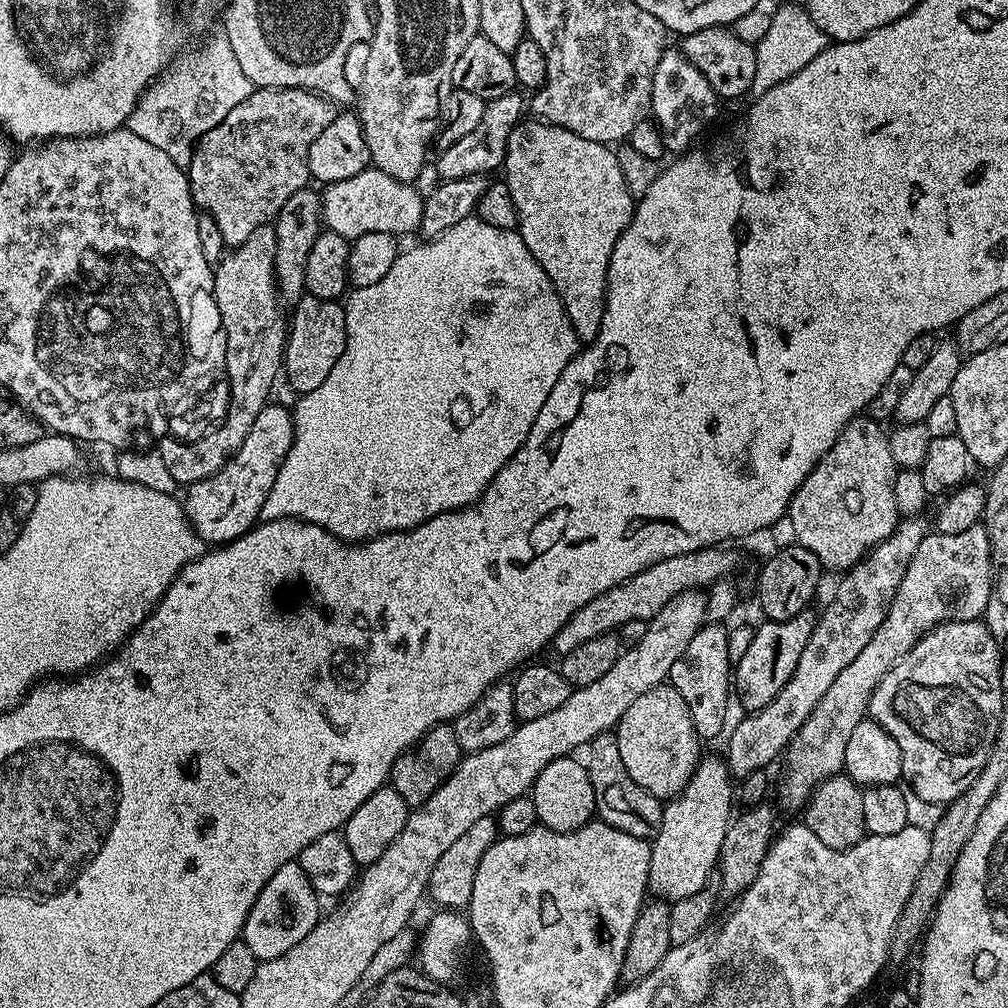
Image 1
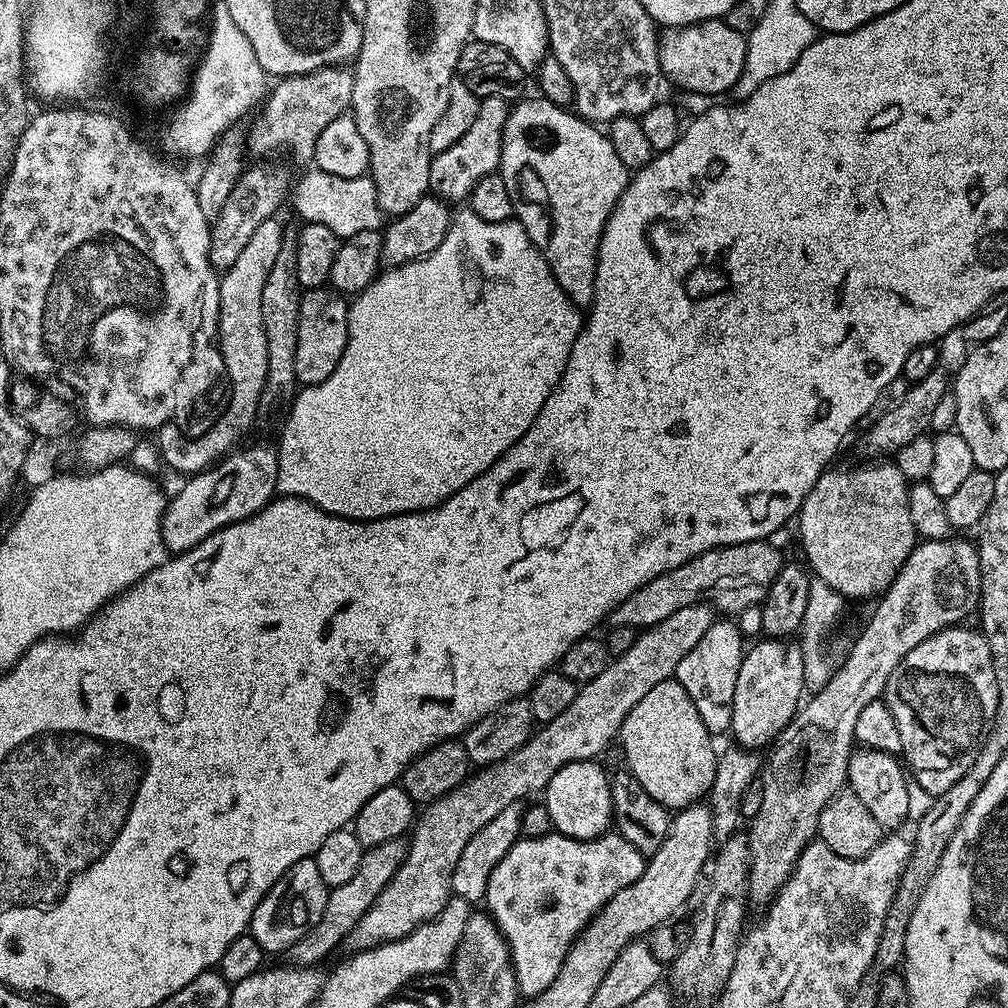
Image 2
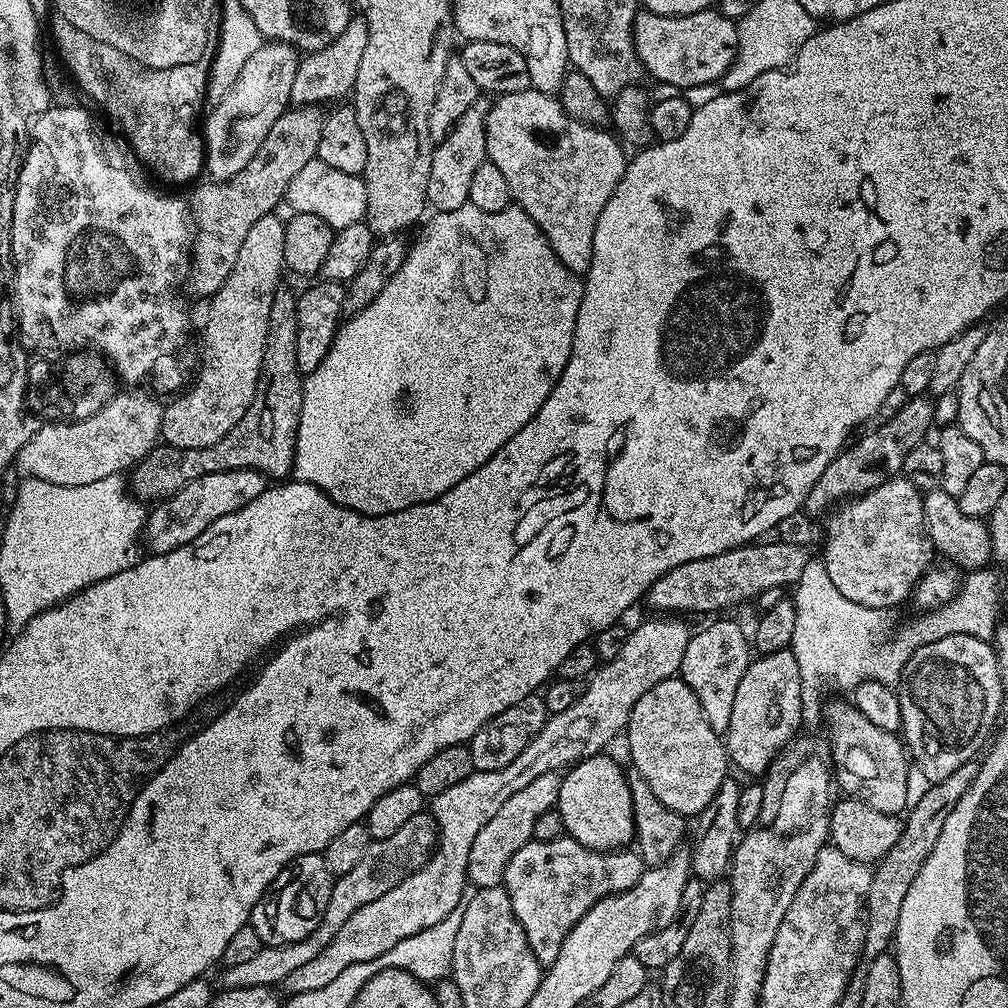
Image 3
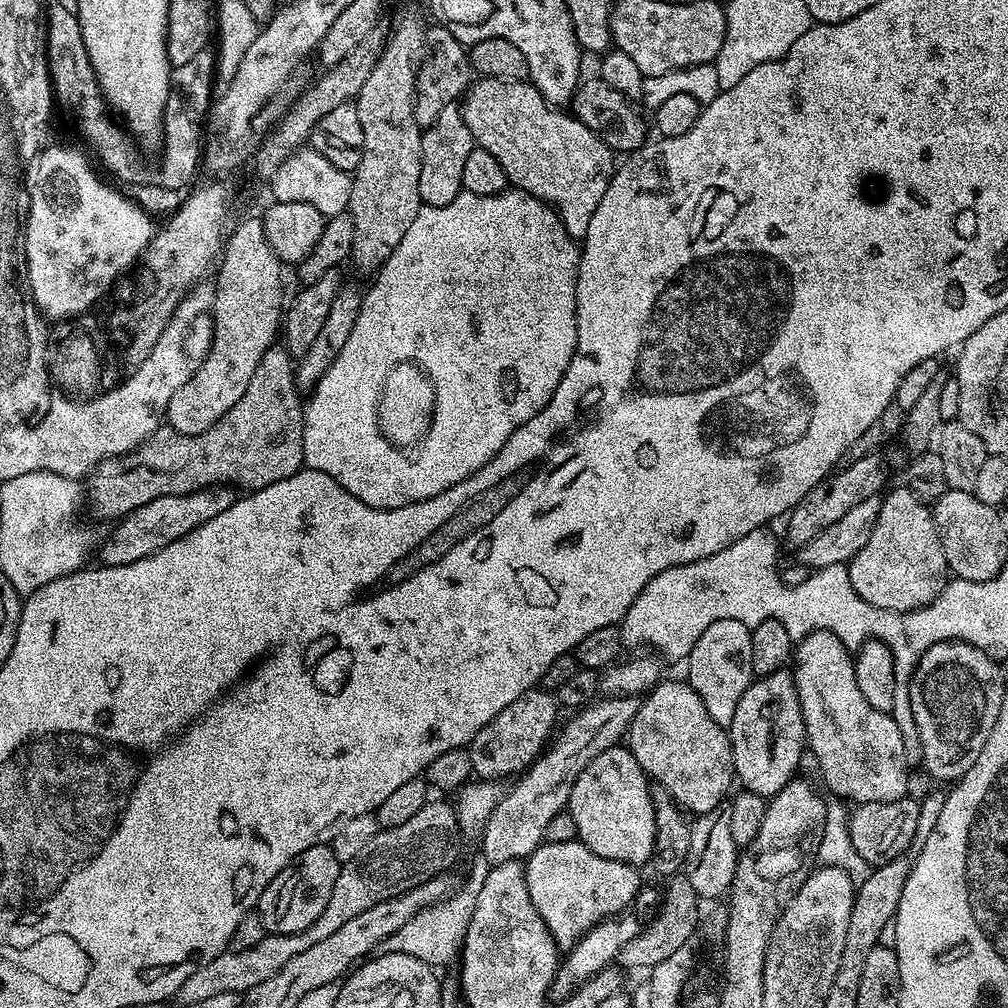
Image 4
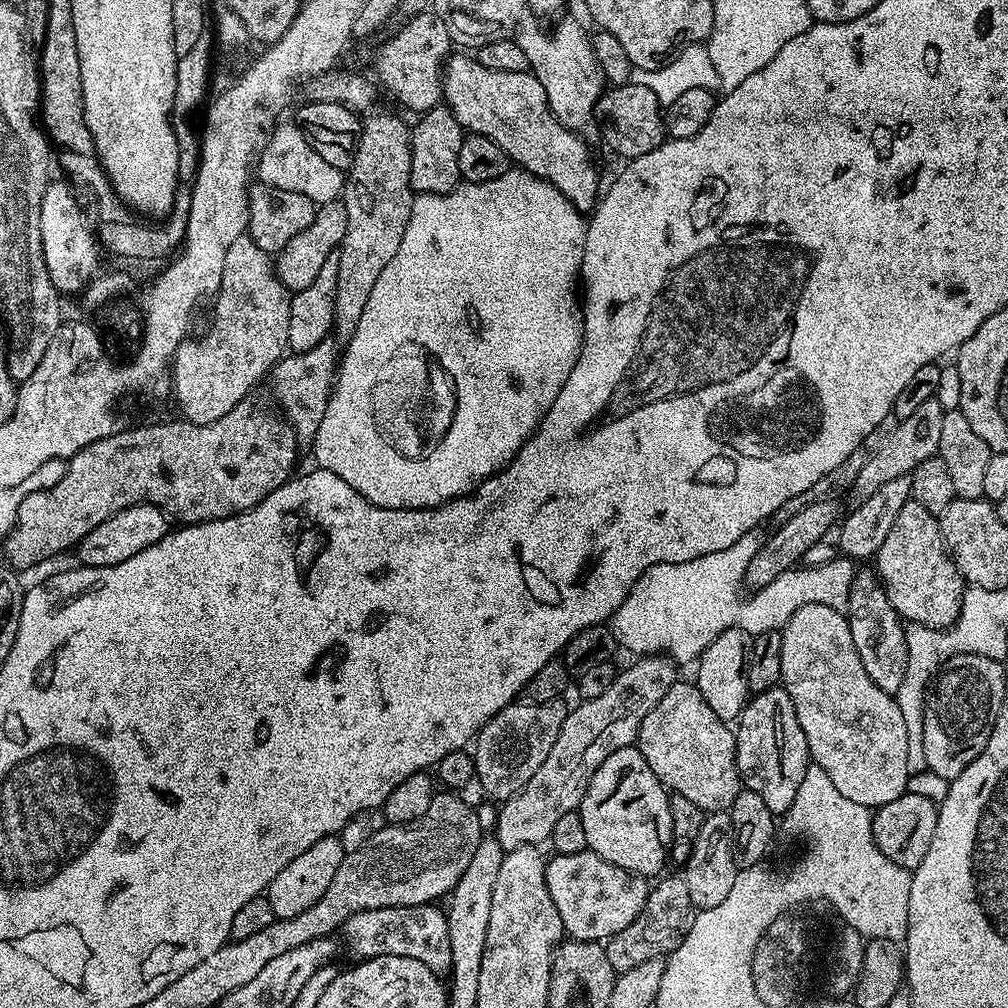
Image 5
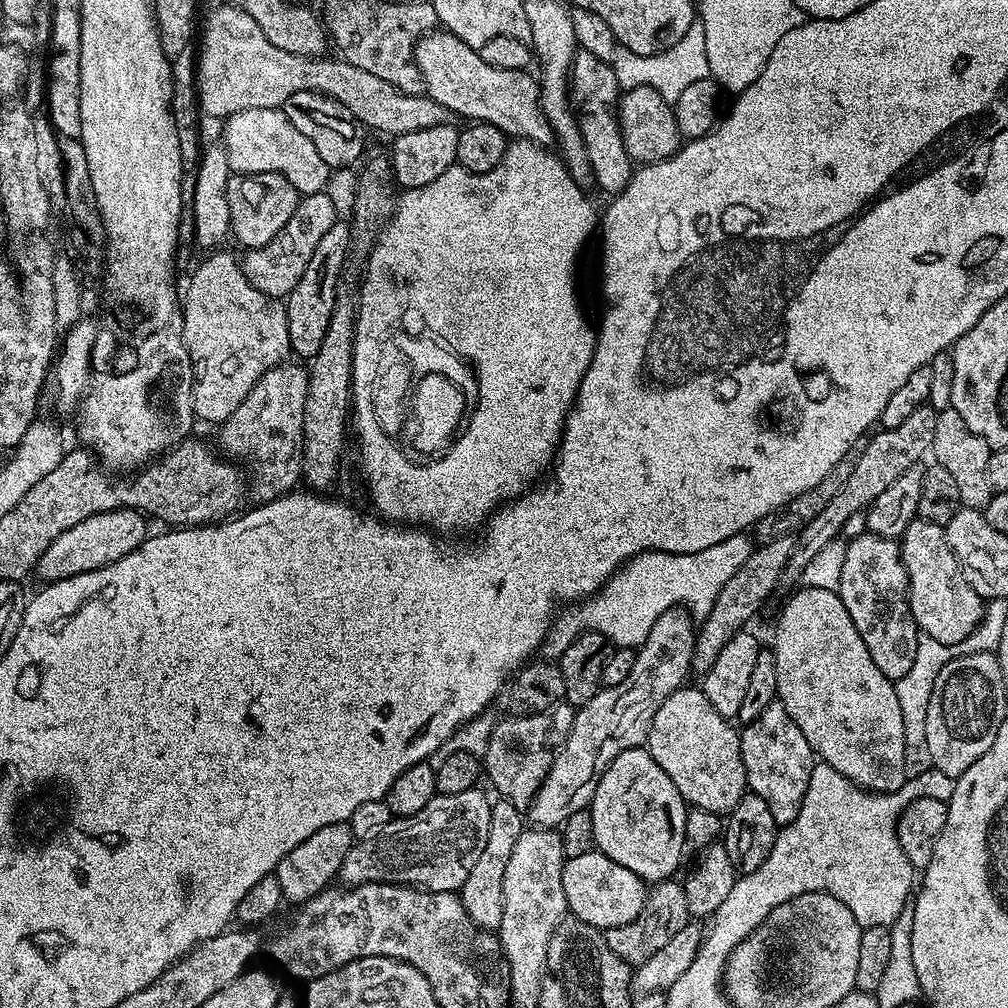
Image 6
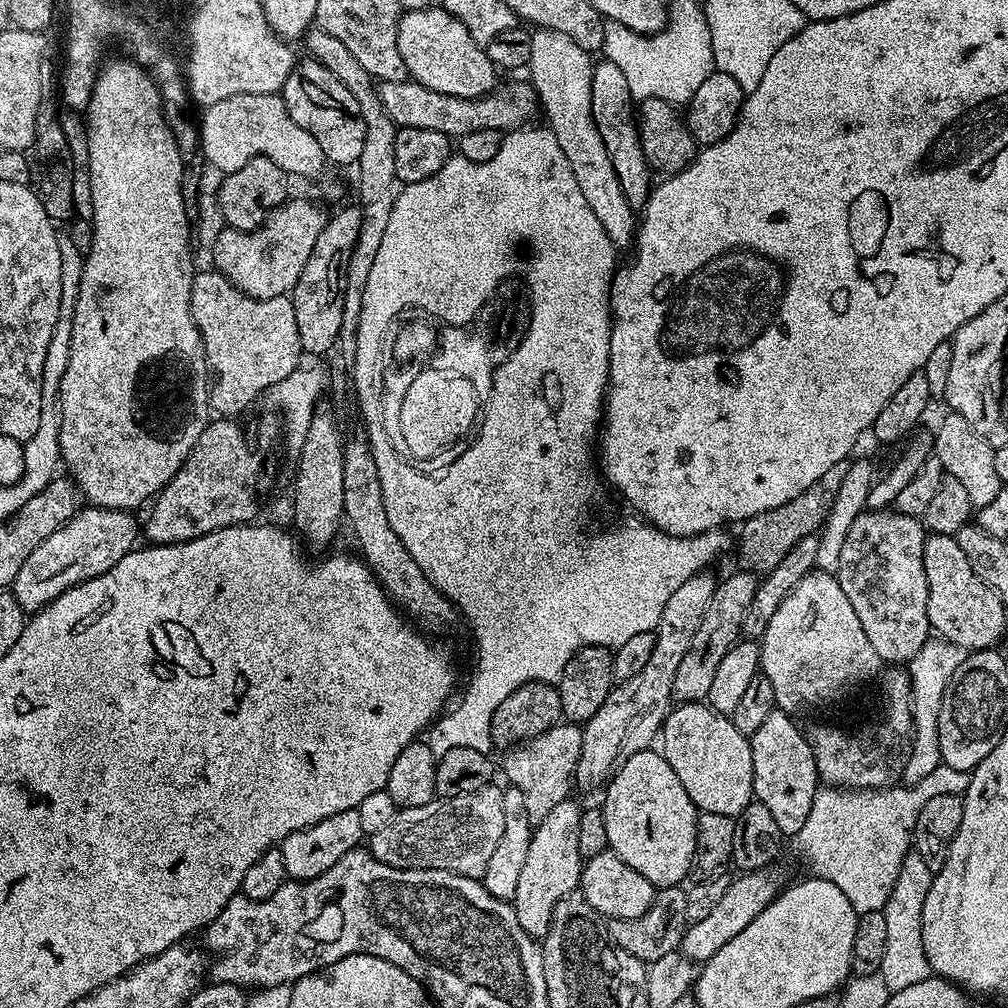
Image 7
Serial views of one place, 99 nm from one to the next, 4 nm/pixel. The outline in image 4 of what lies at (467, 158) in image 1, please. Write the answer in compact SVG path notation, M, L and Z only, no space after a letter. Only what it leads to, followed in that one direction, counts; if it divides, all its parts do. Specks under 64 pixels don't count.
M459 103L446 106L429 128L422 132L422 175L418 177L420 199L430 206L450 206L462 191L462 169L474 146L470 126L466 126Z

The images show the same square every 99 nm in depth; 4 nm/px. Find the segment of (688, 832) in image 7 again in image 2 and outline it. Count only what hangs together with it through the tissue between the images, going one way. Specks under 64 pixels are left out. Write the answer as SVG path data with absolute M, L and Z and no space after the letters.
M593 760L570 762L550 778L542 793L542 802L546 810L550 810L550 822L553 829L561 836L573 836L575 840L593 840L605 835L613 827L612 799L610 798L610 782L603 763Z

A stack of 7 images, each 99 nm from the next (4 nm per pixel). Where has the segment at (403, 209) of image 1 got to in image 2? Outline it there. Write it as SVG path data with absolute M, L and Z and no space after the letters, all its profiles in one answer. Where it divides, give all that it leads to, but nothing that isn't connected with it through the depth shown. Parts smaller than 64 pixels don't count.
M313 167L300 181L295 181L290 192L290 204L296 207L304 224L321 224L341 238L362 234L362 230L377 230L381 227L382 213L378 206L378 194L371 175L358 178L338 178L338 174L326 174Z

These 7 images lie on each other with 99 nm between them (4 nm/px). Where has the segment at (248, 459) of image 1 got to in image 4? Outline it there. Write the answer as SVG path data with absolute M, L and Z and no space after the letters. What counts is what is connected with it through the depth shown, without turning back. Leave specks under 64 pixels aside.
M231 486L203 488L201 492L154 498L154 502L146 502L146 506L138 506L138 510L115 521L116 529L100 548L99 563L104 566L126 566L130 562L138 562L138 558L146 558L162 550L162 546L170 546L170 542L190 534L190 530L194 530L202 522L210 522L214 514L230 510L236 499L237 489Z

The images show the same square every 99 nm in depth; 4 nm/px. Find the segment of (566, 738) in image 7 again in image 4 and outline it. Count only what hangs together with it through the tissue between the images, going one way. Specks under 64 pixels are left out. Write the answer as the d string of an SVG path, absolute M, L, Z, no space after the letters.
M533 690L510 702L510 706L506 706L502 714L482 726L482 730L474 734L471 744L467 745L473 773L481 780L504 782L507 776L516 778L527 772L553 739L557 727L556 712L558 701L548 690Z

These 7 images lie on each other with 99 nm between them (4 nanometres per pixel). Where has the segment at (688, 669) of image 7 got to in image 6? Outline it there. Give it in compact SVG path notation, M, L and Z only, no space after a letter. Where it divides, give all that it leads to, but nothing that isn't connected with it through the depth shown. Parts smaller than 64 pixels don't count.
M791 535L777 536L775 540L769 540L753 547L750 558L746 558L746 562L738 566L734 578L730 578L730 582L722 586L722 594L718 594L710 614L703 617L701 624L704 625L699 625L692 655L693 673L708 672L710 666L714 666L714 662L718 659L718 654L722 654L722 646L726 646L726 642L730 642L734 634L741 632L755 618L756 611L763 606L764 600L770 599L772 591L779 583L781 584L784 567L786 562L790 562L790 554L795 548L796 540Z

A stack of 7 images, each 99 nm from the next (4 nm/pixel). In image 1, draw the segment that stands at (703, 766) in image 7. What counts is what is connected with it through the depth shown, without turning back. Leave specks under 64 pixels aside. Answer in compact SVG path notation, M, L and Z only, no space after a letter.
M665 682L654 686L654 690L646 690L646 694L622 714L614 731L618 754L622 754L622 766L626 766L626 774L630 774L642 790L667 802L683 790L686 782L690 782L700 762L702 741L694 730L694 722L690 722L690 709L682 694L678 694L671 684Z

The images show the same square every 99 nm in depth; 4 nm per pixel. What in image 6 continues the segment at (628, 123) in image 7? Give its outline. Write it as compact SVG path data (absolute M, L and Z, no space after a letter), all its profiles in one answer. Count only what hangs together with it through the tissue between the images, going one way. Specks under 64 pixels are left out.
M577 51L572 63L570 77L570 95L573 109L580 121L582 142L586 142L586 156L590 158L591 179L607 194L626 190L632 181L634 165L626 154L622 142L618 105L622 95L613 65L607 60L594 58L594 54Z

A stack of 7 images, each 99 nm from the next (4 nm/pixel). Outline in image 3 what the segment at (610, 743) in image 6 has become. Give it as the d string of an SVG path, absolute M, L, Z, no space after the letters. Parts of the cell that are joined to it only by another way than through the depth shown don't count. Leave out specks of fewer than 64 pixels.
M547 772L534 778L534 782L518 790L518 794L510 794L510 798L506 798L506 803L498 809L498 814L494 814L494 818L490 818L490 822L478 830L474 846L470 846L468 863L468 878L476 888L494 888L503 881L510 858L514 858L514 854L518 854L518 850L522 850L522 846L526 846L532 839L534 822L538 822L546 810L556 807L560 777L560 772Z

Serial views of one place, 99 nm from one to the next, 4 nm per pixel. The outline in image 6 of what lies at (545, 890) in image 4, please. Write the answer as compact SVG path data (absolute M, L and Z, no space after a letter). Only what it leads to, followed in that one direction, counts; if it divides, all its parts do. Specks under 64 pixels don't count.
M593 850L581 854L579 858L565 859L562 890L566 890L568 912L575 919L607 930L614 926L626 926L626 922L634 922L634 918L642 914L646 884L638 878L638 874L634 874L634 870L626 870L626 866L618 866L614 858L606 858L606 854Z

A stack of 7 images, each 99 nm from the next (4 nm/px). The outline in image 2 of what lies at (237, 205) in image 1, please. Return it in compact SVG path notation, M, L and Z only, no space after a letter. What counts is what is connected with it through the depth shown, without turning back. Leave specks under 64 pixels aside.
M333 66L301 76L277 79L259 109L260 117L248 132L249 150L256 156L272 156L276 151L289 152L300 160L311 161L318 134L322 134L322 130L326 130L334 118L345 115L351 109L354 94L352 74L351 67Z

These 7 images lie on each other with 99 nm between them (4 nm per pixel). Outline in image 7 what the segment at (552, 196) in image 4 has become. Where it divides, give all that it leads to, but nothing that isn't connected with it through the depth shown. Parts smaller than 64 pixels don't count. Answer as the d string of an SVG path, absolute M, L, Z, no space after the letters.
M442 6L405 12L400 17L396 41L409 77L430 90L438 90L438 94L478 98L497 87L498 69L490 62L487 51L476 44L474 38L470 38L470 30L466 30L466 26L462 26L462 22Z

